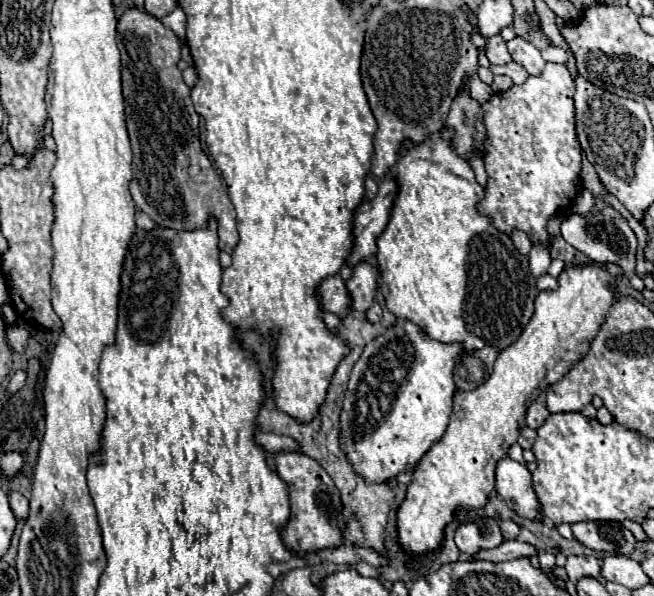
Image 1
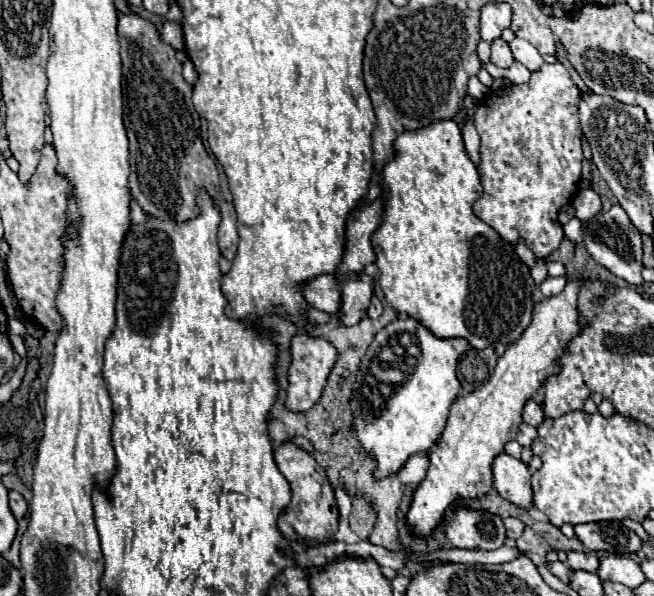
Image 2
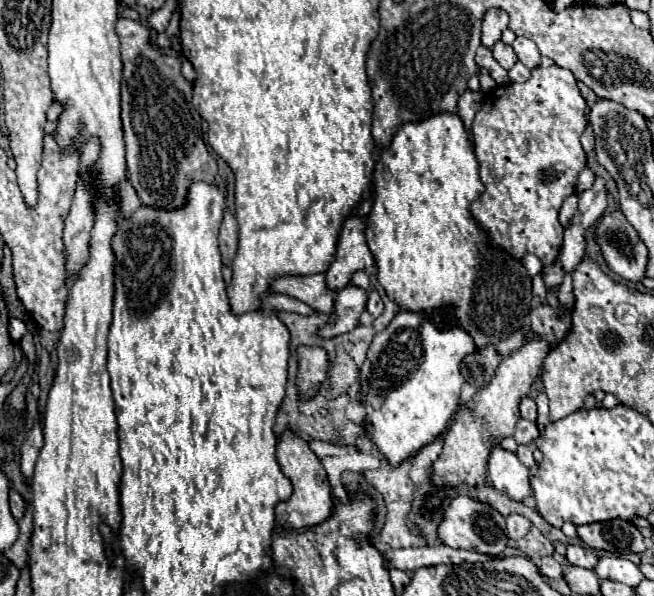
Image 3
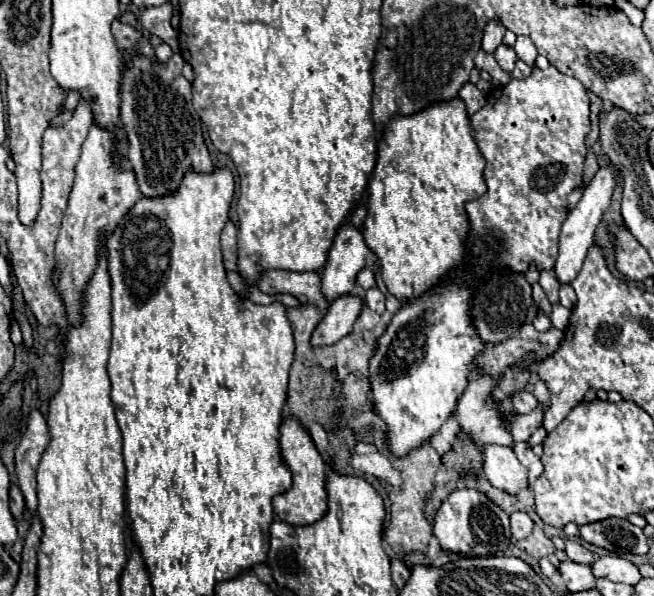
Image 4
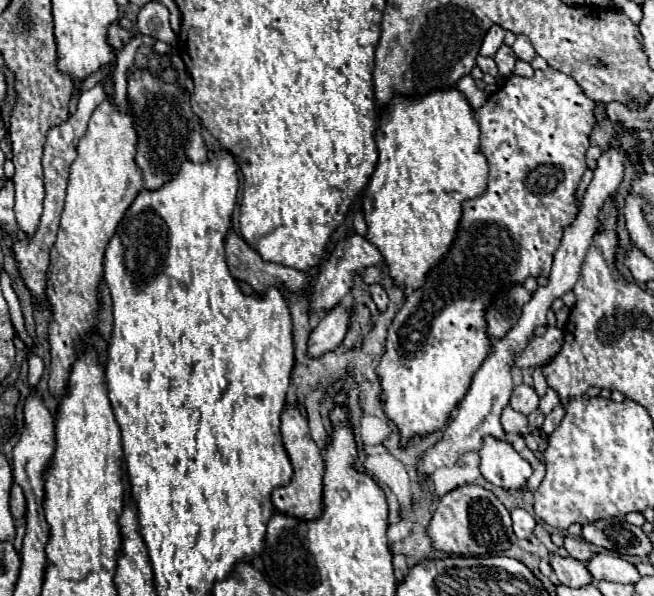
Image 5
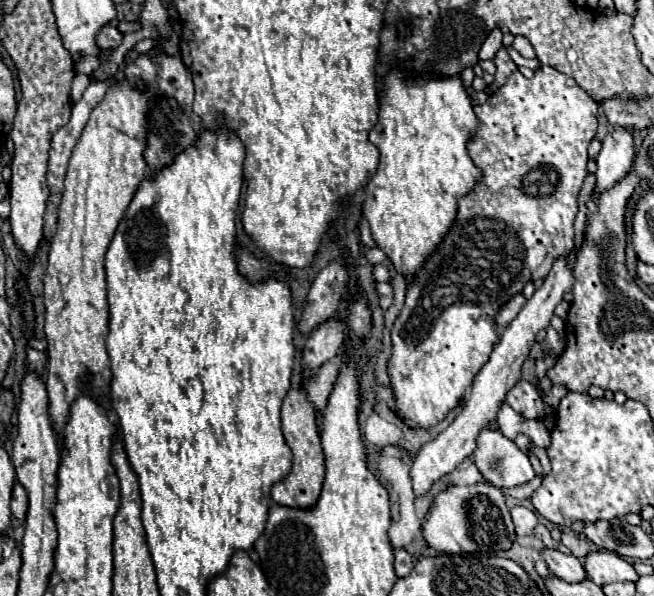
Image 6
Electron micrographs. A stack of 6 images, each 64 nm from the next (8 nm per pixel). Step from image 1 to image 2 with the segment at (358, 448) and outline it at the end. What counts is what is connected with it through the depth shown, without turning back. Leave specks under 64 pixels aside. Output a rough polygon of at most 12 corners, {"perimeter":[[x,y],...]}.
{"perimeter":[[400,316],[356,374],[352,428],[376,478],[430,450],[464,338]]}

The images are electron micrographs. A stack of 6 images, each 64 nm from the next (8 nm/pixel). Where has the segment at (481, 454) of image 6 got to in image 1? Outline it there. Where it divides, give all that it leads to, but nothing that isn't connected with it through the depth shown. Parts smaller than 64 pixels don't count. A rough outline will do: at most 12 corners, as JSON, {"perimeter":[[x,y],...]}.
{"perimeter":[[506,456],[496,464],[496,492],[524,518],[540,504],[532,474]]}

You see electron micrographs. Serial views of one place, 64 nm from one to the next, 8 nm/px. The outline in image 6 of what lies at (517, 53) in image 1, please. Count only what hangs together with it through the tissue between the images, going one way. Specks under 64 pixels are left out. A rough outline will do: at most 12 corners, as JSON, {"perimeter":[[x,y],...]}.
{"perimeter":[[524,36],[514,38],[512,48],[524,58],[536,58]]}

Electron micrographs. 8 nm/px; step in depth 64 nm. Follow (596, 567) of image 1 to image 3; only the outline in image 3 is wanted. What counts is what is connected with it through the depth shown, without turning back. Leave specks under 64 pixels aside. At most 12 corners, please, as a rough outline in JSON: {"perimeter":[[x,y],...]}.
{"perimeter":[[568,544],[566,560],[594,568],[598,556],[590,548]]}

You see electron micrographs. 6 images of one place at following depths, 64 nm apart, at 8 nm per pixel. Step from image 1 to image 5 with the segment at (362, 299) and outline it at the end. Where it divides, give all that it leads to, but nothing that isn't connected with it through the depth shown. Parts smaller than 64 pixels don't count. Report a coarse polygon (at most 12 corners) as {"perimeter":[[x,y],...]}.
{"perimeter":[[342,306],[320,318],[308,340],[308,356],[336,350],[346,336]]}

